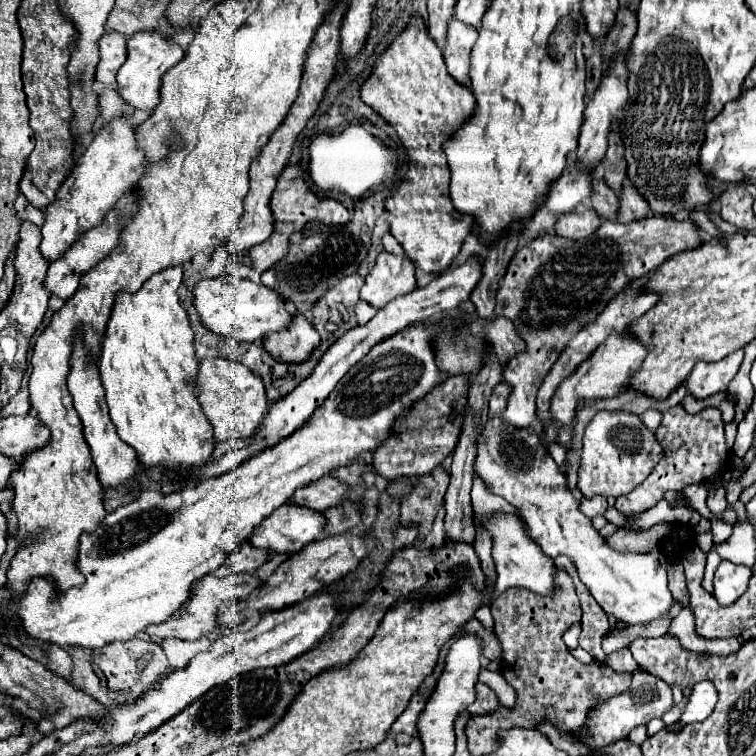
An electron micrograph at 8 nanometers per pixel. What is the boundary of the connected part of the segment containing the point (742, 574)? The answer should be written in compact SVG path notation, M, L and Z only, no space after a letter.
M721 560L721 564L715 570L715 592L719 604L727 606L735 602L745 590L747 582L751 578L751 568L745 564L735 564L731 560Z

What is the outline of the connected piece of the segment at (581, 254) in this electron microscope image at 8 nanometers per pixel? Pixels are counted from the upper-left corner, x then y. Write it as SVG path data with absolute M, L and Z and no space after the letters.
M651 216L621 226L621 232L619 222L603 222L587 240L545 234L539 242L529 242L519 248L501 280L495 306L495 314L513 320L527 344L527 350L511 358L503 368L501 380L507 380L511 386L503 422L529 428L537 420L537 392L563 352L563 346L571 340L571 334L575 334L583 322L591 322L591 318L603 310L605 302L609 302L619 288L627 286L627 282L647 276L673 254L699 244L697 228L689 220L677 222L667 216Z

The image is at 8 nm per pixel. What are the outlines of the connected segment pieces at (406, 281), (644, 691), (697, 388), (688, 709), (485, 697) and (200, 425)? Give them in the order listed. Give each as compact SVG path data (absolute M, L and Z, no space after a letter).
M381 252L373 270L367 276L365 286L361 288L361 298L373 308L383 308L397 296L417 290L415 266L407 262L407 256L393 256Z
M633 672L633 682L629 690L593 706L593 710L587 716L587 724L581 730L571 732L571 738L585 744L591 750L599 750L613 742L625 740L633 728L647 724L653 718L661 718L671 706L673 706L673 692L667 682L649 672Z
M743 350L733 352L729 358L719 362L697 362L691 370L685 386L695 398L707 398L715 392L727 390L733 376L739 372L743 362Z
M699 682L693 686L691 696L683 708L681 714L681 722L683 724L691 724L691 722L703 722L705 718L709 718L709 714L713 712L717 704L717 690L711 682Z
M477 682L475 690L477 690L477 698L473 704L469 704L467 712L469 714L489 714L491 710L495 710L495 706L499 704L499 698L495 696L495 692L483 682Z
M181 266L167 268L151 276L141 286L139 292L117 294L99 358L99 372L105 388L109 416L117 428L119 438L125 444L133 446L139 462L145 468L163 466L165 476L173 478L175 490L179 490L177 476L183 476L183 482L197 482L195 472L207 466L215 450L213 426L207 420L195 392L199 360L195 356L195 332L191 330L189 316L177 296L177 290L181 286L181 276L183 276Z

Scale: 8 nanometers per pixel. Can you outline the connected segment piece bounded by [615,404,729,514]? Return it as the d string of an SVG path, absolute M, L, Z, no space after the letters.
M681 404L663 412L661 424L655 430L655 438L663 446L663 458L655 466L655 470L647 476L647 480L637 486L631 494L617 498L615 508L623 514L645 512L655 506L667 490L681 490L693 482L705 482L721 462L729 460L729 452L725 446L723 420L717 408L705 408L699 414L689 414Z

